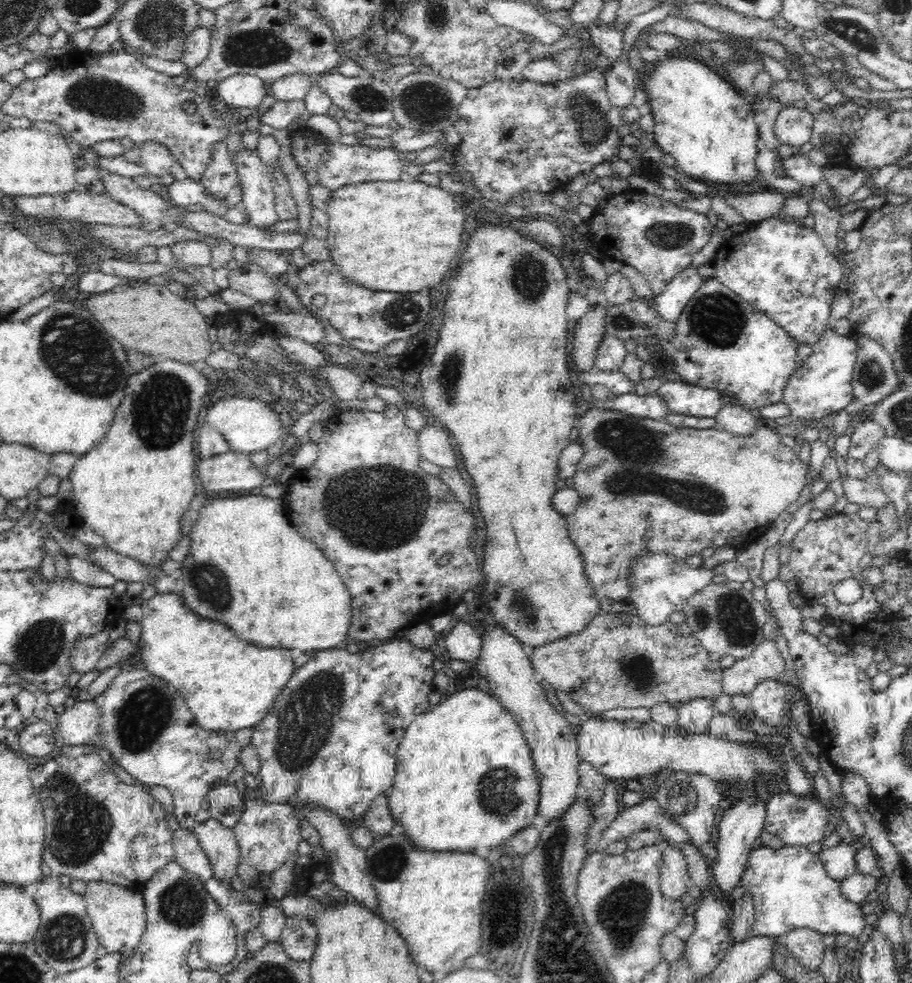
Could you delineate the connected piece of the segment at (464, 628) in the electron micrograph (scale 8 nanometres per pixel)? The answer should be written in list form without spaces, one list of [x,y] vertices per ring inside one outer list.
[[[459,621],[445,636],[445,645],[452,659],[474,662],[482,650],[482,639],[468,621]]]

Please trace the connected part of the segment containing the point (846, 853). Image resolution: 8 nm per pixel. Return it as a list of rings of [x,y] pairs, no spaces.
[[[852,839],[843,840],[838,846],[826,848],[819,853],[830,878],[844,880],[857,871],[858,845]]]

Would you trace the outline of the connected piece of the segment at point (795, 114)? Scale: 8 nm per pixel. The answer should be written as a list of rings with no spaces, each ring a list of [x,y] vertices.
[[[790,105],[779,113],[773,130],[780,144],[800,147],[810,140],[813,124],[813,115],[808,110]]]

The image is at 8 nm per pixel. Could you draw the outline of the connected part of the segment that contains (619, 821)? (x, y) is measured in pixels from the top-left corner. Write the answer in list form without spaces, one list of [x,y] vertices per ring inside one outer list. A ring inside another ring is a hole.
[[[650,796],[640,804],[626,807],[623,812],[619,812],[618,817],[603,832],[598,849],[605,851],[612,842],[627,840],[634,832],[651,829],[662,832],[667,841],[691,844],[689,832],[676,820],[666,816],[666,812],[660,809],[660,804]]]

